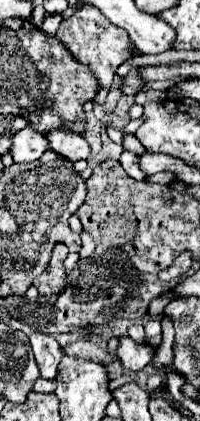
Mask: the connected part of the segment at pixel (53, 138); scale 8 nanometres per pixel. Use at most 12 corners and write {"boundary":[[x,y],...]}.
{"boundary":[[67,130],[47,134],[49,150],[77,162],[87,160],[91,146]]}

